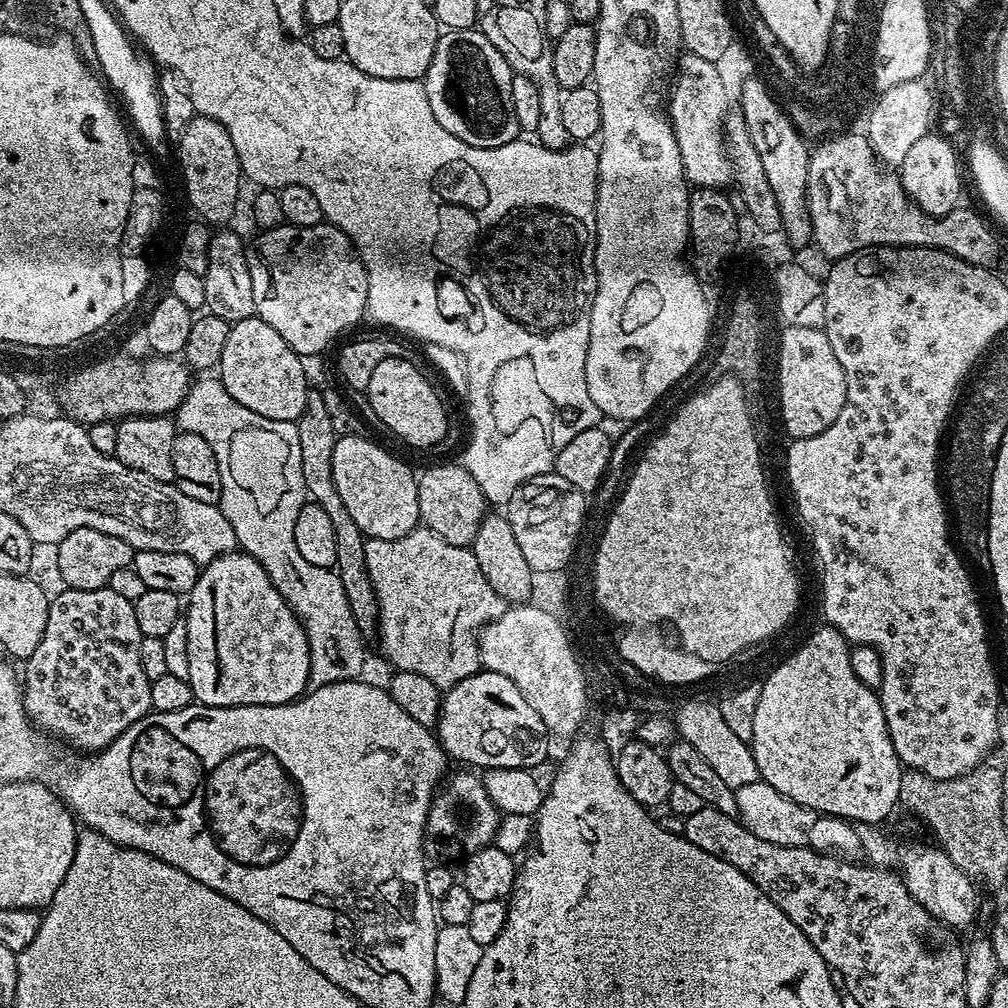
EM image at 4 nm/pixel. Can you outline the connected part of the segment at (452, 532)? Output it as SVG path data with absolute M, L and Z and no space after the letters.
M459 463L436 464L419 473L416 485L420 524L454 546L471 546L486 515L484 495L472 475Z

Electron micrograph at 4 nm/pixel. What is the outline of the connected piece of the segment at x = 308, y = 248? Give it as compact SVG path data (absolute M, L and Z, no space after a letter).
M285 222L279 228L261 231L251 241L248 269L256 315L274 326L301 358L323 353L347 328L365 319L368 279L364 263L352 239L333 224L296 228Z

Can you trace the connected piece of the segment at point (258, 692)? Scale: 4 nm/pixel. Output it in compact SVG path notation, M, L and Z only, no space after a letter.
M233 550L214 558L201 567L196 585L187 597L186 615L183 619L186 622L186 650L190 658L190 674L187 682L192 687L193 697L199 703L208 708L237 708L239 704L290 704L293 700L305 695L306 687L309 685L310 654L308 653L308 639L304 633L304 627L300 625L300 619L292 613L291 606L284 601L282 594L278 594L278 590L272 585L266 574L266 570L248 552Z

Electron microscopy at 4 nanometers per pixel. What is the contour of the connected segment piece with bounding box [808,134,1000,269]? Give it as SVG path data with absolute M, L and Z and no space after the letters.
M836 134L824 138L811 149L808 157L808 217L812 223L812 240L831 258L849 256L862 248L878 248L881 244L890 244L902 248L940 248L943 252L953 252L971 264L991 269L1000 244L992 233L992 228L976 212L965 206L957 206L945 216L927 216L911 198L904 193L899 175L895 171L885 170L880 160L869 147L863 135L846 136Z

